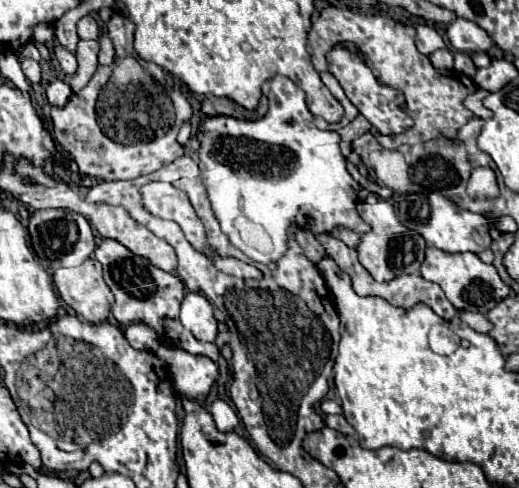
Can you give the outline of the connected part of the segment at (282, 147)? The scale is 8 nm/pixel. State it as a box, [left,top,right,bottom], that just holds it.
[197,75,371,263]

